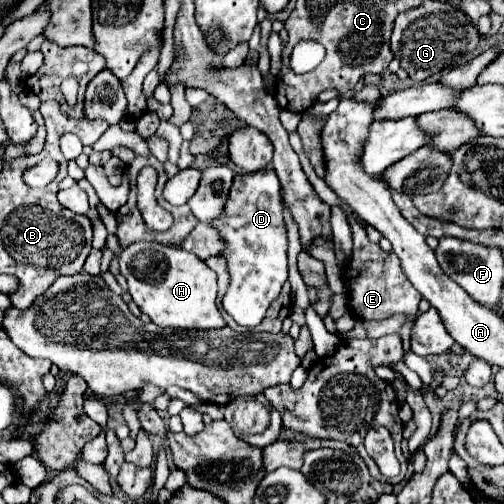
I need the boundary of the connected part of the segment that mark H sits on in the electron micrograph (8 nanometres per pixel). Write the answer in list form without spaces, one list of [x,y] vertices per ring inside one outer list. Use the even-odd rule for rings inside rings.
[[[134,242],[120,252],[120,272],[128,280],[132,300],[154,324],[182,330],[212,330],[226,326],[216,306],[216,274],[192,252],[158,242]]]

